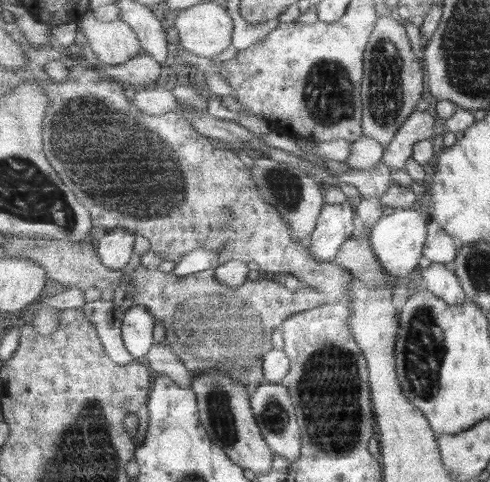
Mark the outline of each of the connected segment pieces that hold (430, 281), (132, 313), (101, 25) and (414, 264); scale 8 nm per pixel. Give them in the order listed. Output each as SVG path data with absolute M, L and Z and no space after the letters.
M431 263L421 270L421 277L426 281L426 288L440 296L450 305L463 304L468 296L452 266Z
M134 304L124 316L122 337L129 352L140 361L145 361L153 344L155 315L143 305Z
M91 9L83 14L78 23L84 41L102 64L123 64L145 51L137 33L123 20L101 22Z
M414 208L396 209L389 215L383 215L371 228L370 239L383 268L392 276L408 277L417 270L424 255L424 246L428 239L427 217Z

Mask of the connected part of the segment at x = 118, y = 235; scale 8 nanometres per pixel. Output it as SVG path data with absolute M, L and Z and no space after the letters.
M123 227L108 230L96 242L96 252L100 259L113 270L123 270L135 253L136 235Z

